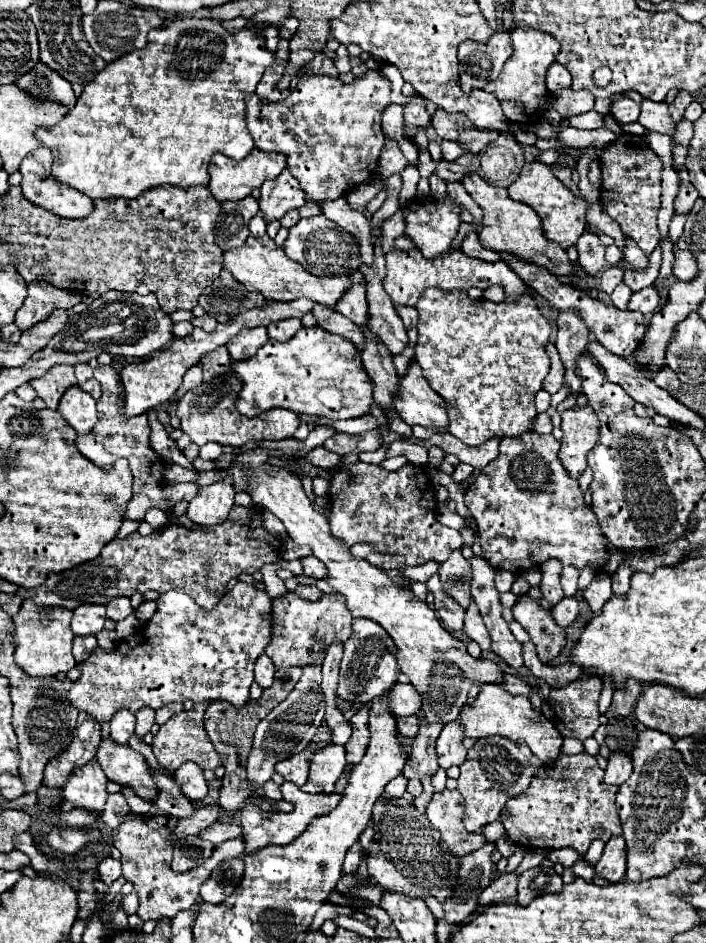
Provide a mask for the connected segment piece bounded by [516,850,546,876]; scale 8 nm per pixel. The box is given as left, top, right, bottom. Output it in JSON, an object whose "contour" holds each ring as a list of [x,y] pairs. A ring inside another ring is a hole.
{"contour":[[[530,850],[530,852],[526,852],[524,860],[522,860],[520,866],[516,868],[516,876],[520,876],[524,870],[530,870],[530,868],[538,866],[538,864],[544,860],[544,856],[546,856],[546,850]]]}

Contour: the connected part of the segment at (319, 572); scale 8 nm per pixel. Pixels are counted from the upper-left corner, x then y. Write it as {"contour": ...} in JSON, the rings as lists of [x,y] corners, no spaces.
{"contour":[[[308,556],[308,558],[302,558],[302,564],[304,564],[304,574],[306,576],[312,576],[312,578],[324,578],[326,576],[326,568],[320,560],[316,560],[314,556]]]}

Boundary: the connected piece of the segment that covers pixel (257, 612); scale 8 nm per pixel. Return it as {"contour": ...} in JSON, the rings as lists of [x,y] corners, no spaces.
{"contour":[[[236,582],[236,586],[222,596],[218,608],[204,610],[200,608],[188,594],[170,590],[158,596],[158,610],[148,620],[140,632],[130,636],[130,640],[122,640],[116,650],[104,652],[96,648],[96,652],[84,662],[78,664],[80,678],[68,692],[68,700],[80,712],[86,712],[100,724],[110,722],[112,716],[126,708],[130,712],[138,712],[140,708],[162,708],[168,702],[214,702],[226,700],[234,706],[244,706],[250,700],[250,684],[254,682],[254,664],[260,654],[264,654],[270,640],[270,626],[264,620],[264,612],[270,612],[270,598],[264,590],[256,590],[252,584]]]}

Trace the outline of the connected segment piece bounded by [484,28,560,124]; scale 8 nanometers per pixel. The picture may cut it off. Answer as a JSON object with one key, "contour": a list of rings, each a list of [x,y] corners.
{"contour":[[[520,28],[510,34],[510,40],[512,40],[512,56],[504,64],[500,76],[496,80],[492,80],[484,90],[498,98],[498,102],[504,110],[504,116],[510,122],[528,124],[542,116],[540,98],[546,96],[544,76],[546,76],[548,66],[554,62],[560,44],[550,34],[536,32],[536,30],[520,30]]]}

